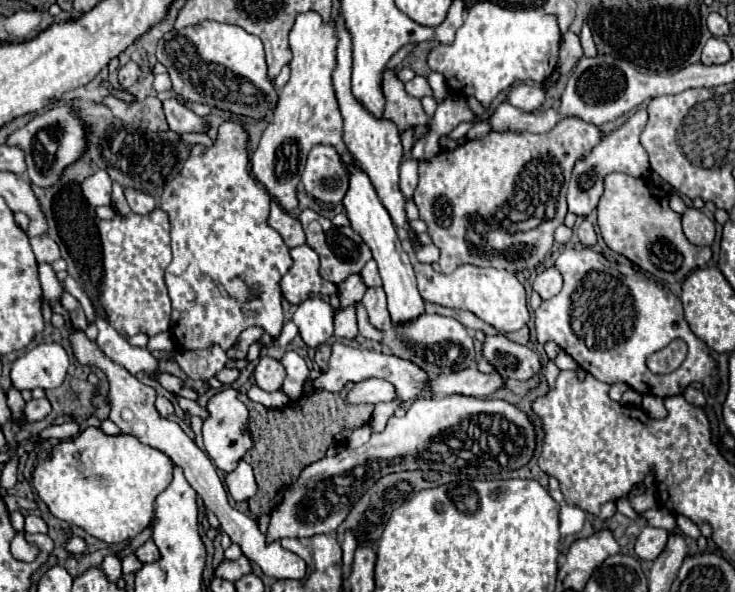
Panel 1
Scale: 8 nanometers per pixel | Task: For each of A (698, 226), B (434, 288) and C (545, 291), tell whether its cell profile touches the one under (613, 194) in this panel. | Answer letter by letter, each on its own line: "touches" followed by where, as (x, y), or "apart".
A: touches (686, 236)
B: apart
C: apart

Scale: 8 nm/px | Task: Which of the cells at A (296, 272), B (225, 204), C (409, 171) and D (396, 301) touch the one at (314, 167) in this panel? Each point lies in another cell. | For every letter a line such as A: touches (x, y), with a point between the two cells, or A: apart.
A: apart
B: apart
C: apart
D: touches (345, 172)

